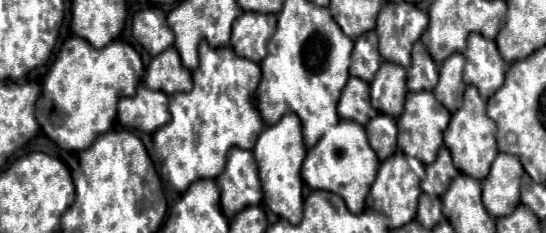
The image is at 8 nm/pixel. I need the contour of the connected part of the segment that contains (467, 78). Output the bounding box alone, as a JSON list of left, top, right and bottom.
[464,34,508,100]

